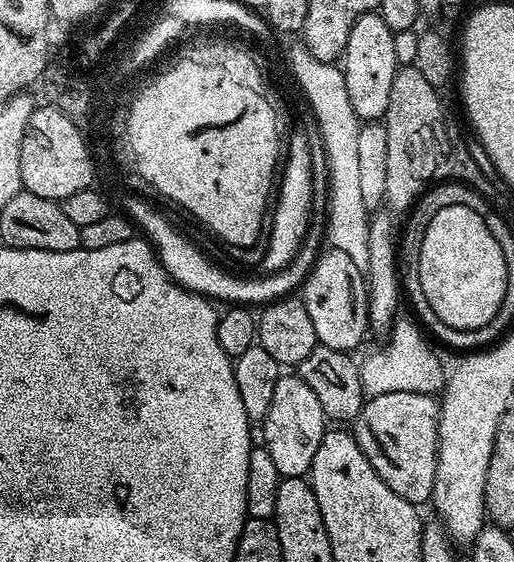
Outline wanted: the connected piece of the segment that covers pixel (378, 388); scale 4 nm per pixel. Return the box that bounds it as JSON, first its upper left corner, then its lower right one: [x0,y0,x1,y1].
[361,319,444,396]

